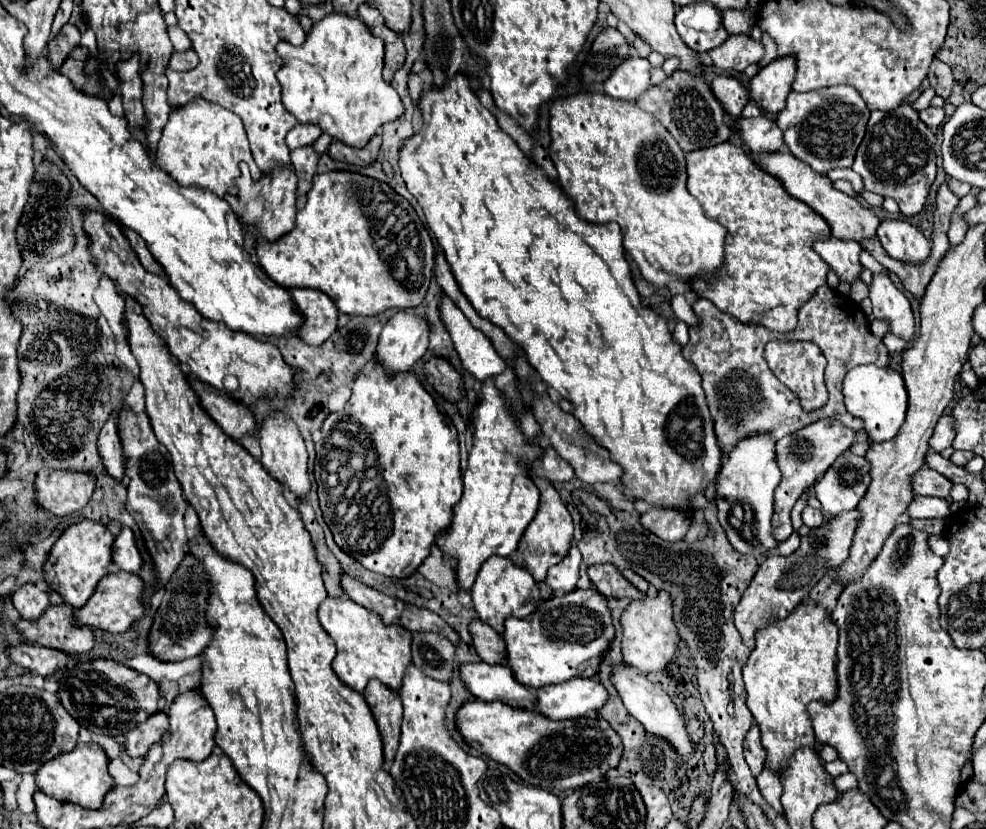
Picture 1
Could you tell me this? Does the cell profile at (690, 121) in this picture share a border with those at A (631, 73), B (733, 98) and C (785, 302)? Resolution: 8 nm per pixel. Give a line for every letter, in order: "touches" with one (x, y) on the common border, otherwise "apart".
A: touches (644, 92)
B: touches (716, 97)
C: touches (708, 146)

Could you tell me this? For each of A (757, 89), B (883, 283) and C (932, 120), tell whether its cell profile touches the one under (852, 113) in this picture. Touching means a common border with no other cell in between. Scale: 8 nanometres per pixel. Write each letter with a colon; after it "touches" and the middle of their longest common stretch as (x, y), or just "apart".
A: touches (784, 104)
B: apart
C: apart

